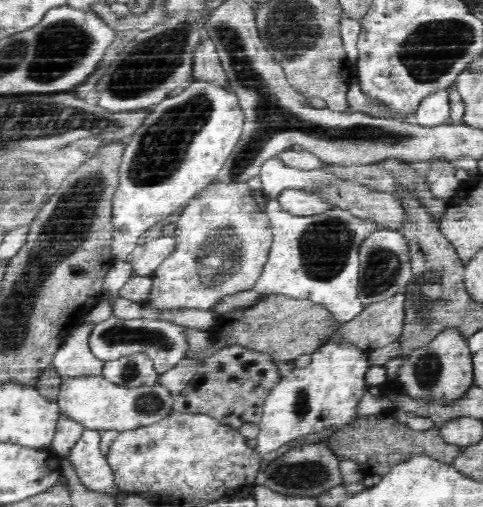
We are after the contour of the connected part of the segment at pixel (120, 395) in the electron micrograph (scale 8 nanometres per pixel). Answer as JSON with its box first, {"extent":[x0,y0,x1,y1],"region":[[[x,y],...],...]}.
{"extent":[57,372,175,432],"region":[[[91,372],[64,379],[57,402],[63,415],[81,423],[87,429],[122,432],[157,423],[174,411],[174,399],[175,396],[159,384],[128,388]]]}

